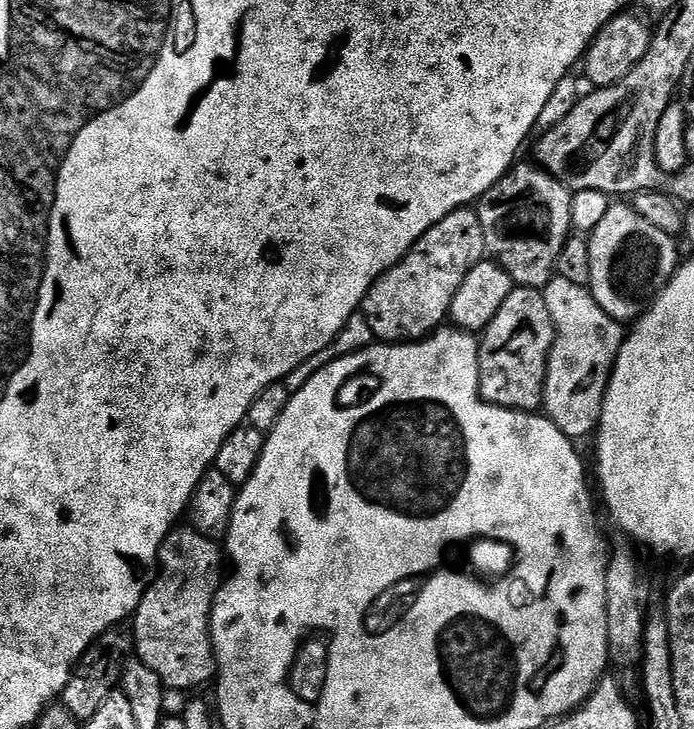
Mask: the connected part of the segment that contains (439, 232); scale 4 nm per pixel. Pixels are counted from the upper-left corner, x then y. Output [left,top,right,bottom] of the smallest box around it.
[362,206,486,344]

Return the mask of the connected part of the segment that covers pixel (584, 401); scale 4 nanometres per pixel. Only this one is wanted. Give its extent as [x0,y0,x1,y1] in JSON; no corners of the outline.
[542,282,624,440]

